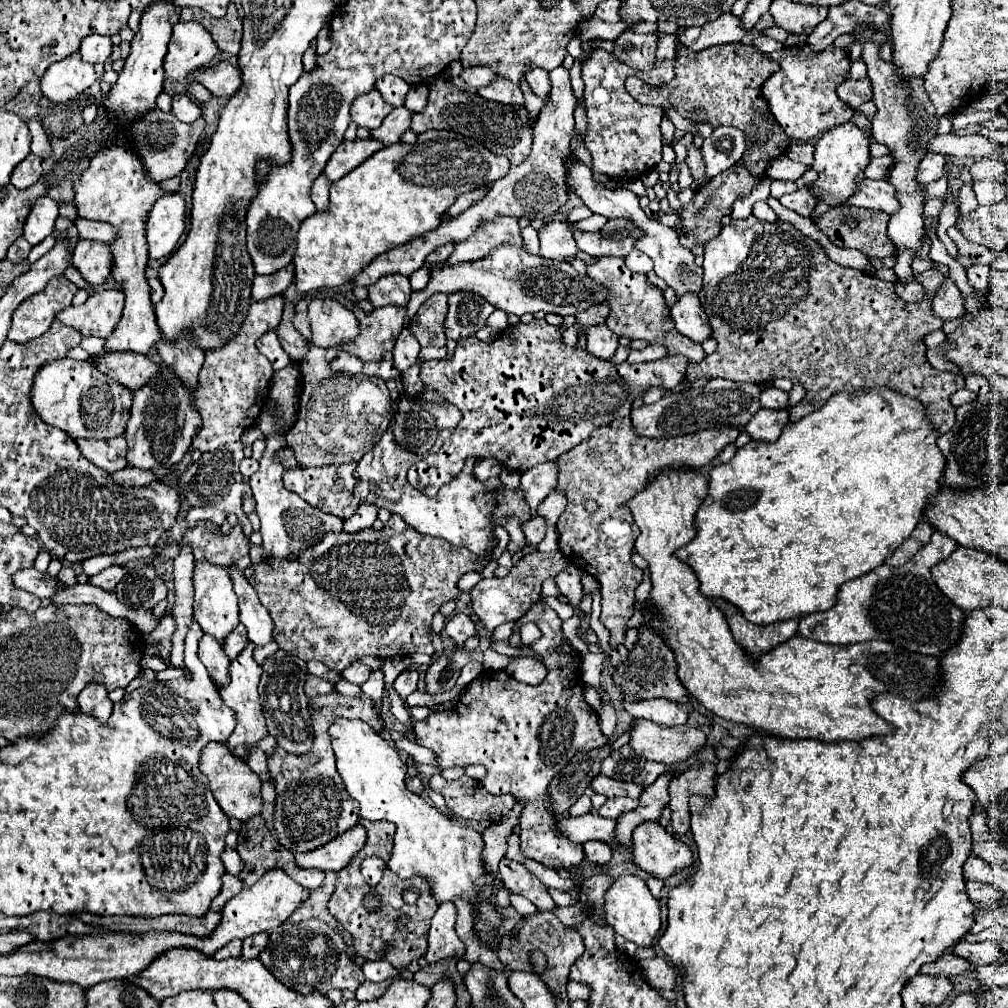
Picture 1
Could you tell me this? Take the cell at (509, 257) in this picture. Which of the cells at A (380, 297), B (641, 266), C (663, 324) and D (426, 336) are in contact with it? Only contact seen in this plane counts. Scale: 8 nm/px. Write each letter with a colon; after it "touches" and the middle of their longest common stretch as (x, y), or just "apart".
A: touches (409, 299)
B: apart
C: touches (600, 284)
D: touches (425, 300)

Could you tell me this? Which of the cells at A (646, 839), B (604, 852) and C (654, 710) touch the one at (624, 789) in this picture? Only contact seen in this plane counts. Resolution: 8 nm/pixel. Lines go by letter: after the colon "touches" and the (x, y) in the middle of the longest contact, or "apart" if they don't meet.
A: apart
B: apart
C: apart

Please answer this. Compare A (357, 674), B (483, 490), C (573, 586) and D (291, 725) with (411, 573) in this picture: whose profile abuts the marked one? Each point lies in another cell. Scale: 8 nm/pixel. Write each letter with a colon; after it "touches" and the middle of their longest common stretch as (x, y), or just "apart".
A: touches (348, 665)
B: touches (439, 537)
C: apart
D: touches (293, 654)

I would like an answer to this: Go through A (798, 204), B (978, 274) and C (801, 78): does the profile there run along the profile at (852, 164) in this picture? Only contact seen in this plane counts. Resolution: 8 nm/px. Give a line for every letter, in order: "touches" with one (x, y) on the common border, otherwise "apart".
A: touches (812, 194)
B: apart
C: touches (836, 126)

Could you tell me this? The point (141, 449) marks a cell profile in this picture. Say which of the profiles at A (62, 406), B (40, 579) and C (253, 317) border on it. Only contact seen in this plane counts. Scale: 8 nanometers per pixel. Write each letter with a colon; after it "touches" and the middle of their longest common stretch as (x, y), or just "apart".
A: touches (129, 413)
B: apart
C: touches (200, 418)

